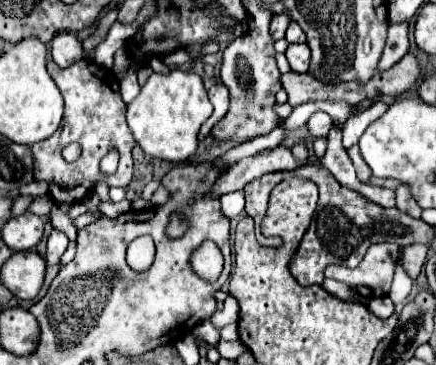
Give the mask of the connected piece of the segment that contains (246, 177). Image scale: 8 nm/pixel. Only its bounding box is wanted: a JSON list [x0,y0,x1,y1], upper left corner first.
[211,145,299,197]

